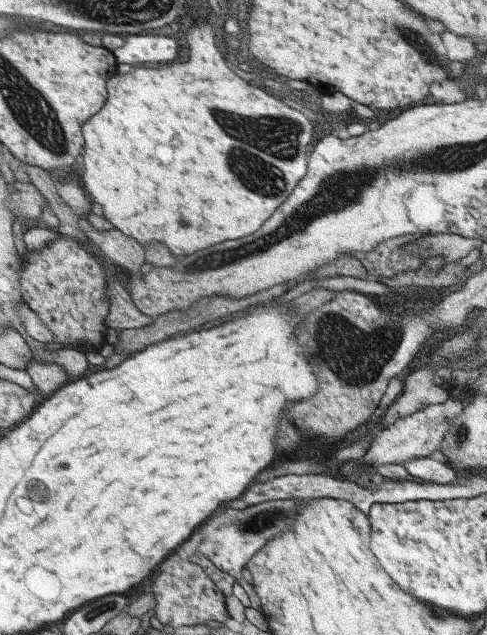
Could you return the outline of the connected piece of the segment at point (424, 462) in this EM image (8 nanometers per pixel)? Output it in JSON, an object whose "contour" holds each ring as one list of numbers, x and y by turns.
{"contour":[[429,456,415,457,405,461,402,465,417,480,431,481,437,484,458,483,452,466,437,462]]}

